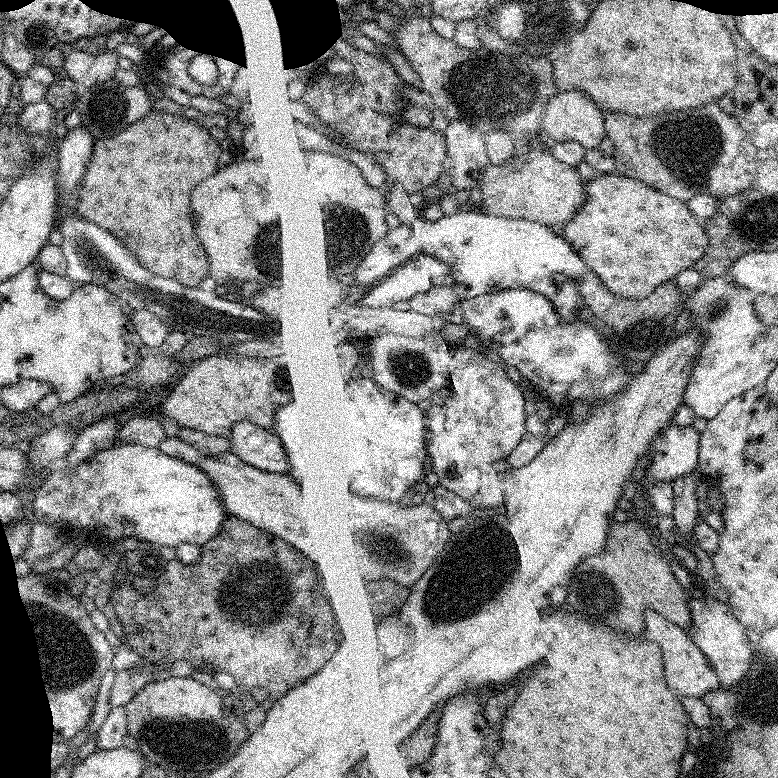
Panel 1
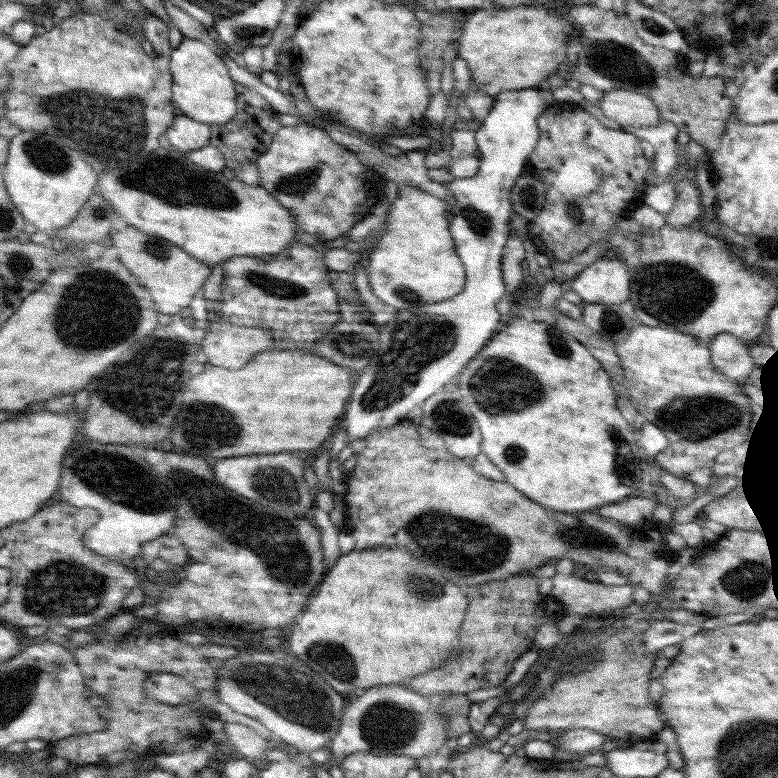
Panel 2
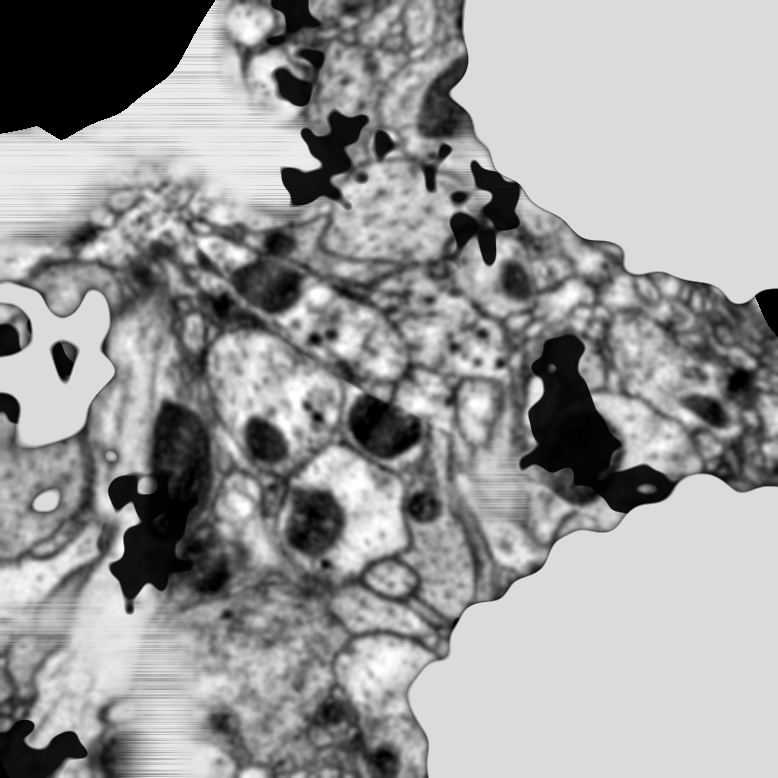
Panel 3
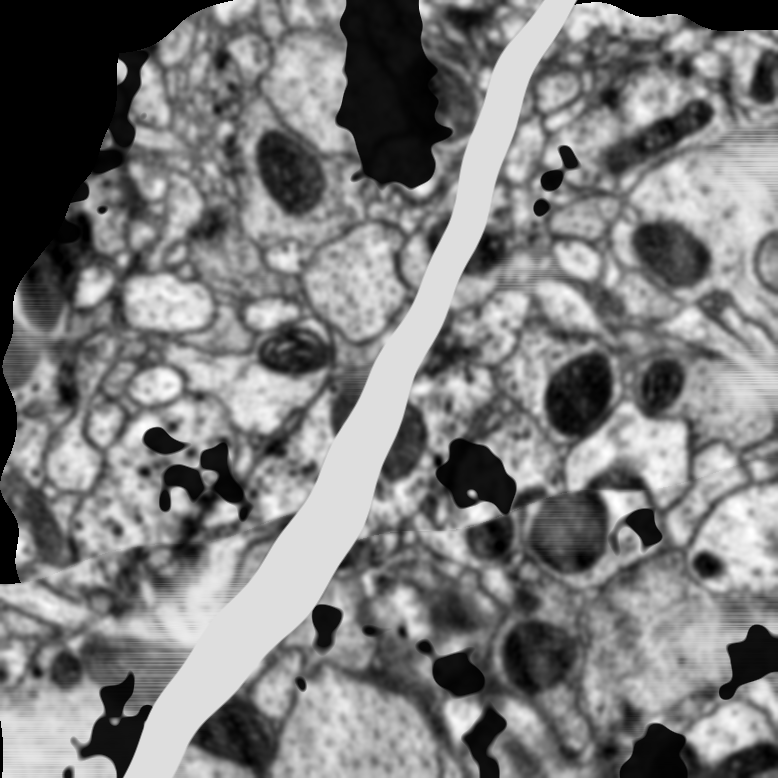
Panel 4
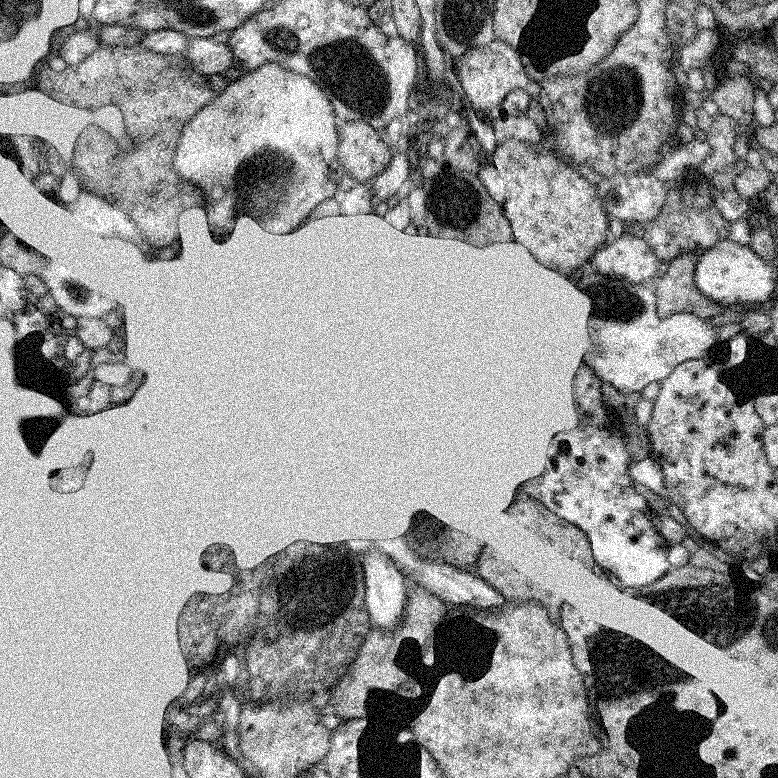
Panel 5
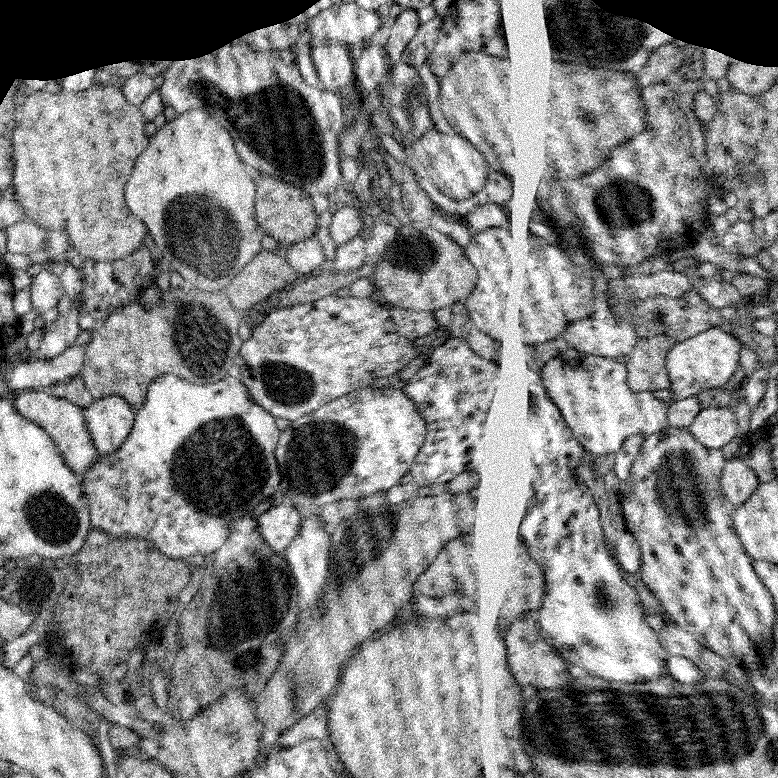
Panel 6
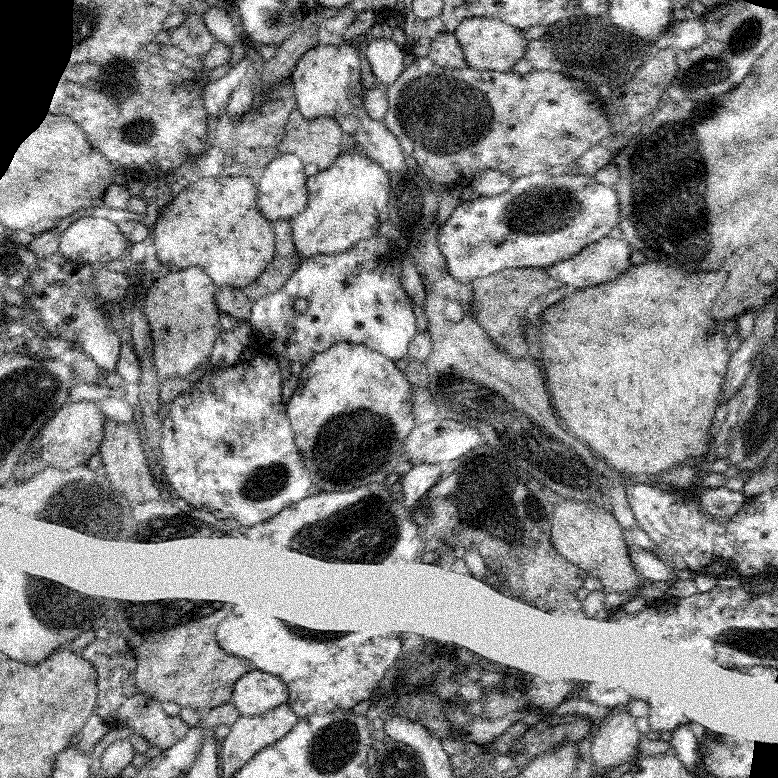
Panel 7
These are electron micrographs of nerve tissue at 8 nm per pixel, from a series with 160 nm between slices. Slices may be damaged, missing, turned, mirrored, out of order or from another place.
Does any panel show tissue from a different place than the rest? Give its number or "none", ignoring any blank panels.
2

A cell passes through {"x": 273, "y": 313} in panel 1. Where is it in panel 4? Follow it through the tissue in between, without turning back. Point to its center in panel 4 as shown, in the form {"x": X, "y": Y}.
{"x": 639, "y": 297}

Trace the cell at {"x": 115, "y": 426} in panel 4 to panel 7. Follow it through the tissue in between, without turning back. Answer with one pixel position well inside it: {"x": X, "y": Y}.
{"x": 446, "y": 49}

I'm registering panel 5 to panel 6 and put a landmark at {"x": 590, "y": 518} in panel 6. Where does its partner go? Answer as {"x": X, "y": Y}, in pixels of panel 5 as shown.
{"x": 609, "y": 447}

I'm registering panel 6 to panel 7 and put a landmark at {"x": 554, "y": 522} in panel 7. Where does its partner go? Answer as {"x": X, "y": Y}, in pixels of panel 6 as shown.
{"x": 243, "y": 684}

